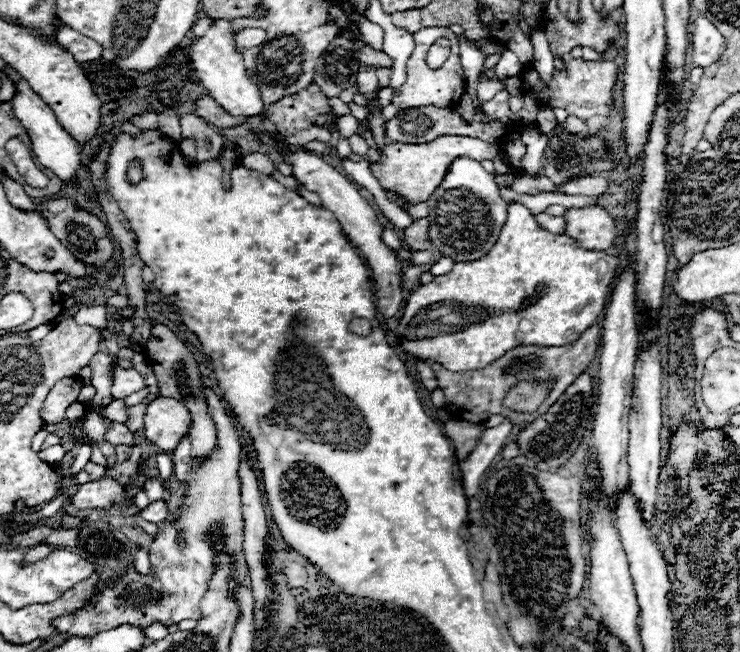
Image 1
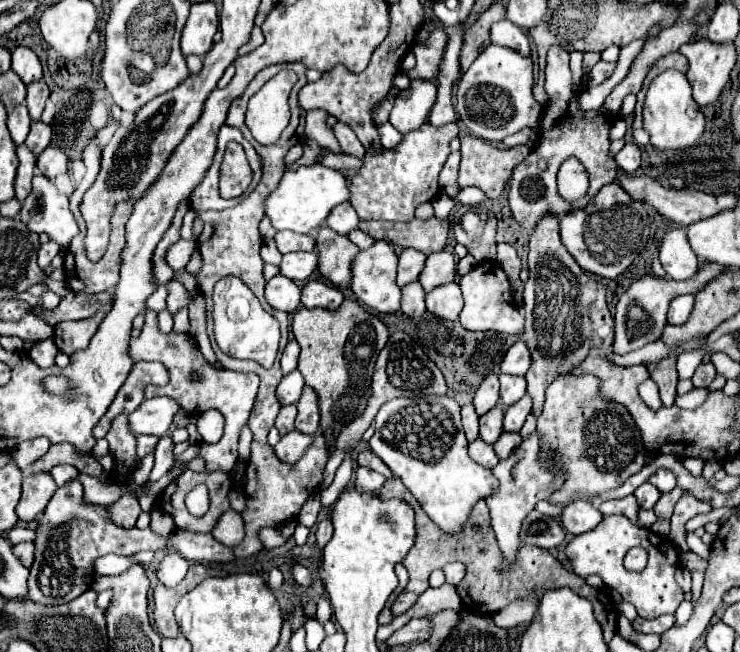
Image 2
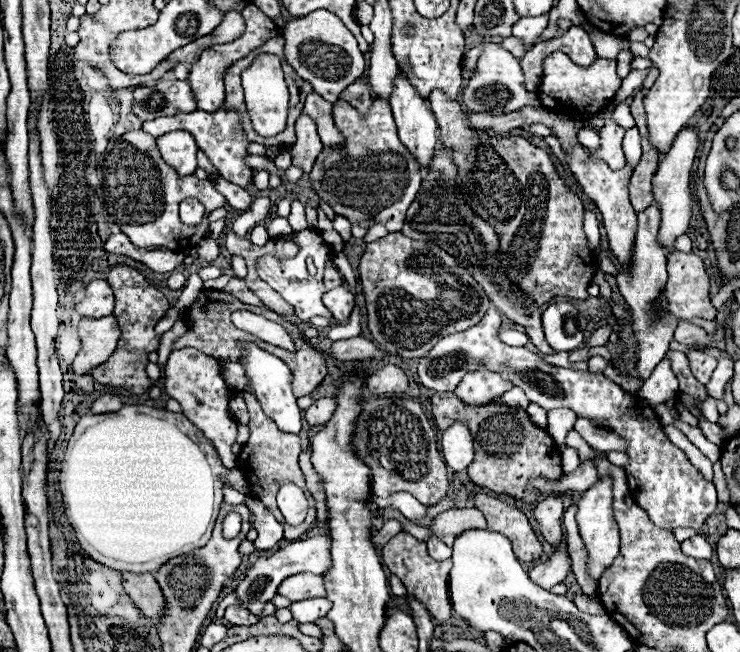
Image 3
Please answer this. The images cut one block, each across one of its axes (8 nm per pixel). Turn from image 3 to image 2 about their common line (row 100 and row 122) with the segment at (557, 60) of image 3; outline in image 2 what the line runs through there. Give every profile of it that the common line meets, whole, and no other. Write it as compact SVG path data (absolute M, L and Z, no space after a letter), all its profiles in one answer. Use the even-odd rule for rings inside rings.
M552 46L548 52L546 92L550 94L550 104L540 124L542 126L540 146L532 154L528 154L524 162L520 162L514 168L514 174L510 180L510 192L508 192L514 220L522 226L524 234L532 234L532 224L536 224L544 214L548 214L548 208L556 208L556 218L572 210L584 208L604 184L610 184L616 180L616 172L618 172L614 158L608 156L610 120L602 108L590 110L590 112L584 112L578 108L578 94L572 90L572 72L568 68L568 52L558 46ZM572 156L578 158L582 166L586 166L586 172L590 176L590 188L584 198L568 202L556 190L556 172L562 160L572 158Z

